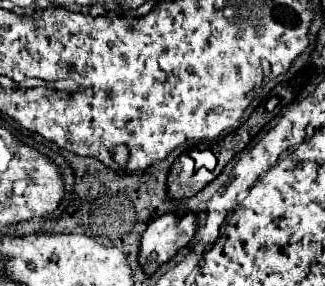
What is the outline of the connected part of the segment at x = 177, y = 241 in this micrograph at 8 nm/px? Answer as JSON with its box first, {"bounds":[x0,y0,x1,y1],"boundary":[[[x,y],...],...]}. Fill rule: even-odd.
{"bounds":[139,212,197,266],"boundary":[[[187,212],[185,216],[177,214],[161,214],[157,216],[141,236],[139,262],[145,264],[151,254],[157,254],[155,264],[161,266],[169,258],[173,258],[197,232],[197,216]]]}

